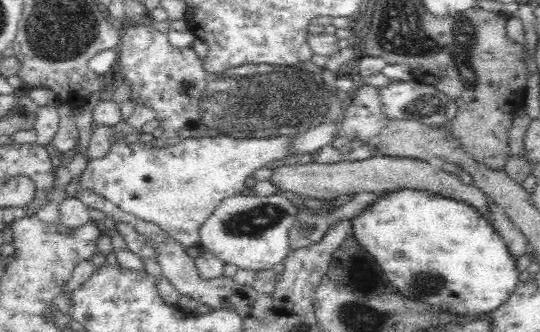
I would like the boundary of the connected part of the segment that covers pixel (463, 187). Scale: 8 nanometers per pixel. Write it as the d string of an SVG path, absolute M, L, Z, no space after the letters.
M374 156L363 160L344 160L335 164L307 163L304 165L283 165L274 169L273 181L279 189L291 191L308 198L332 200L339 195L372 191L392 192L398 189L427 190L451 199L458 199L472 205L477 212L489 219L488 197L475 184L463 184L455 174L445 172L435 164L414 158Z

